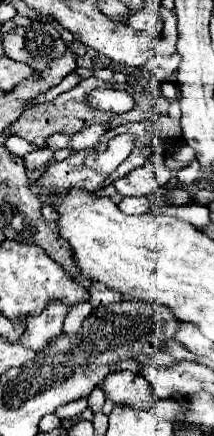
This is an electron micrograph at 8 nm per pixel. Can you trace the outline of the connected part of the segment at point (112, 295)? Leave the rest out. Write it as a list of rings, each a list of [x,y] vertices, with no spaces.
[[[93,282],[91,288],[89,288],[89,302],[91,302],[91,306],[105,306],[105,304],[119,302],[119,300],[121,300],[121,294],[105,288],[99,282]]]

